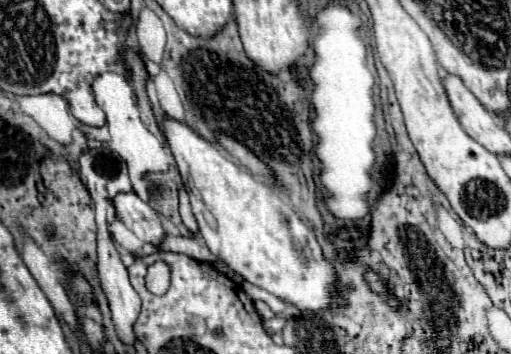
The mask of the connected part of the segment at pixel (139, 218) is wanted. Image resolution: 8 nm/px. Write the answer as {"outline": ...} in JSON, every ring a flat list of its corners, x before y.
{"outline":[[118,193,112,199,116,217,130,229,134,235,148,243,160,243,164,229,160,225,158,213,144,203,136,193]]}

